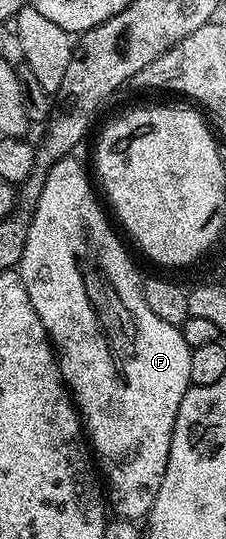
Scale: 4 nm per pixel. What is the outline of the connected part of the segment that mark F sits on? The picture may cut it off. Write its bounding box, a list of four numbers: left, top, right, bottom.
[17,157,192,521]

